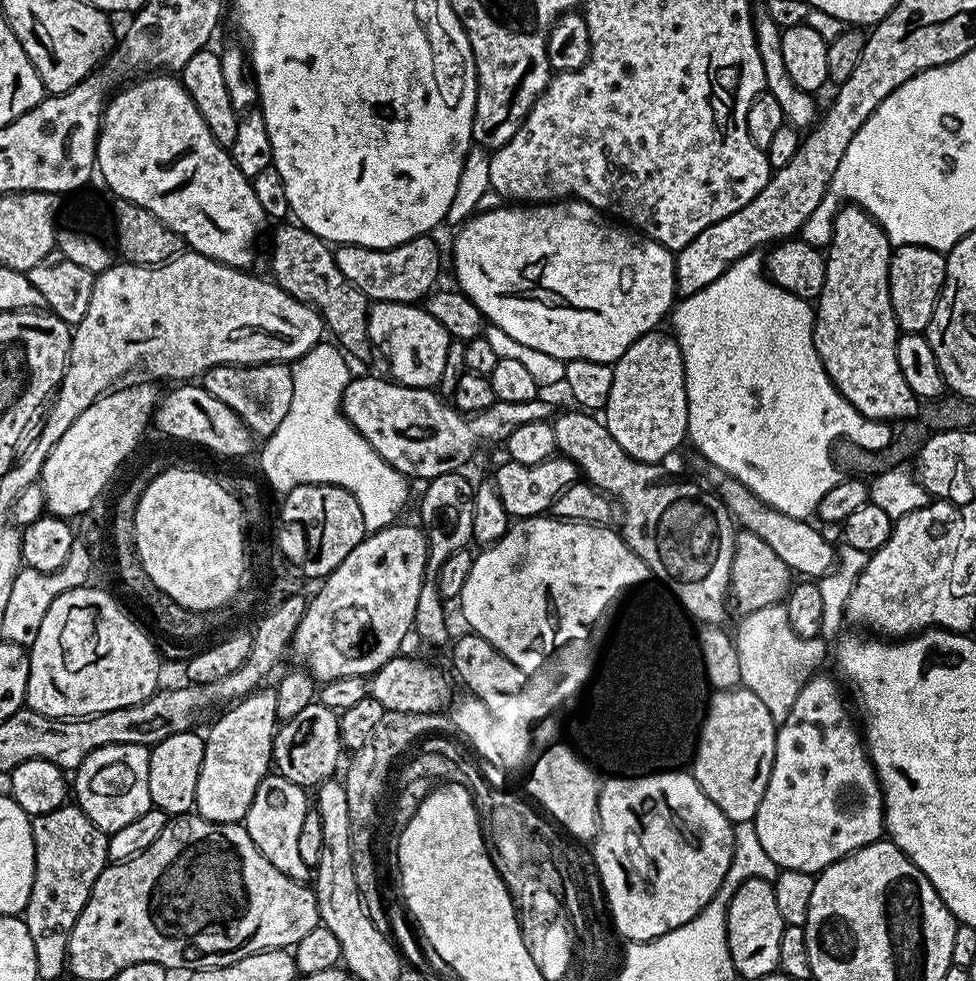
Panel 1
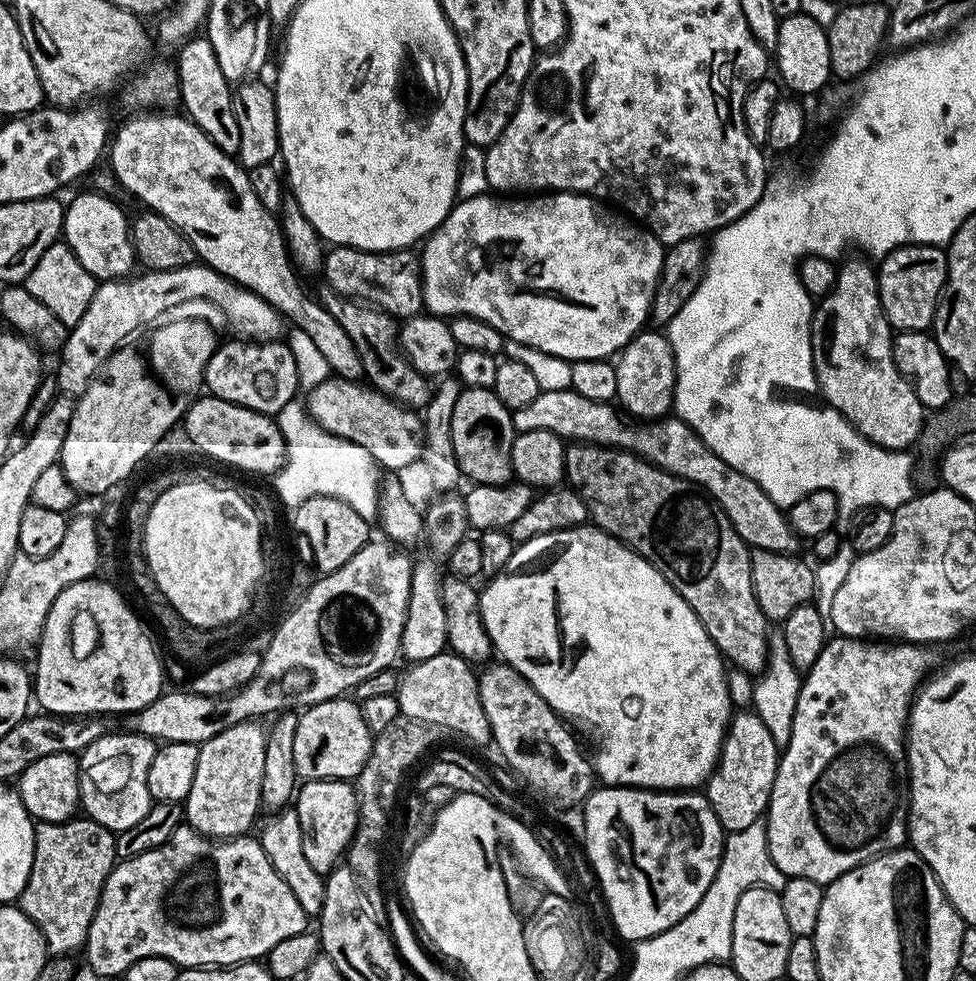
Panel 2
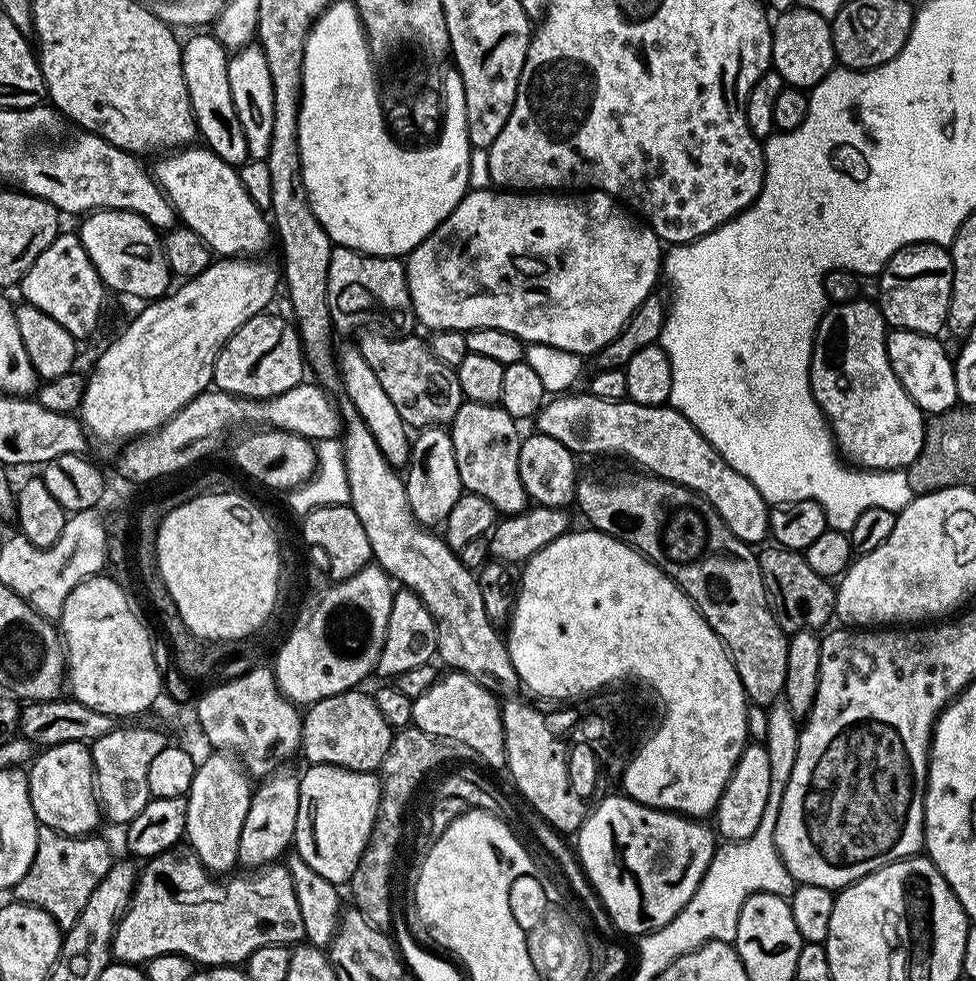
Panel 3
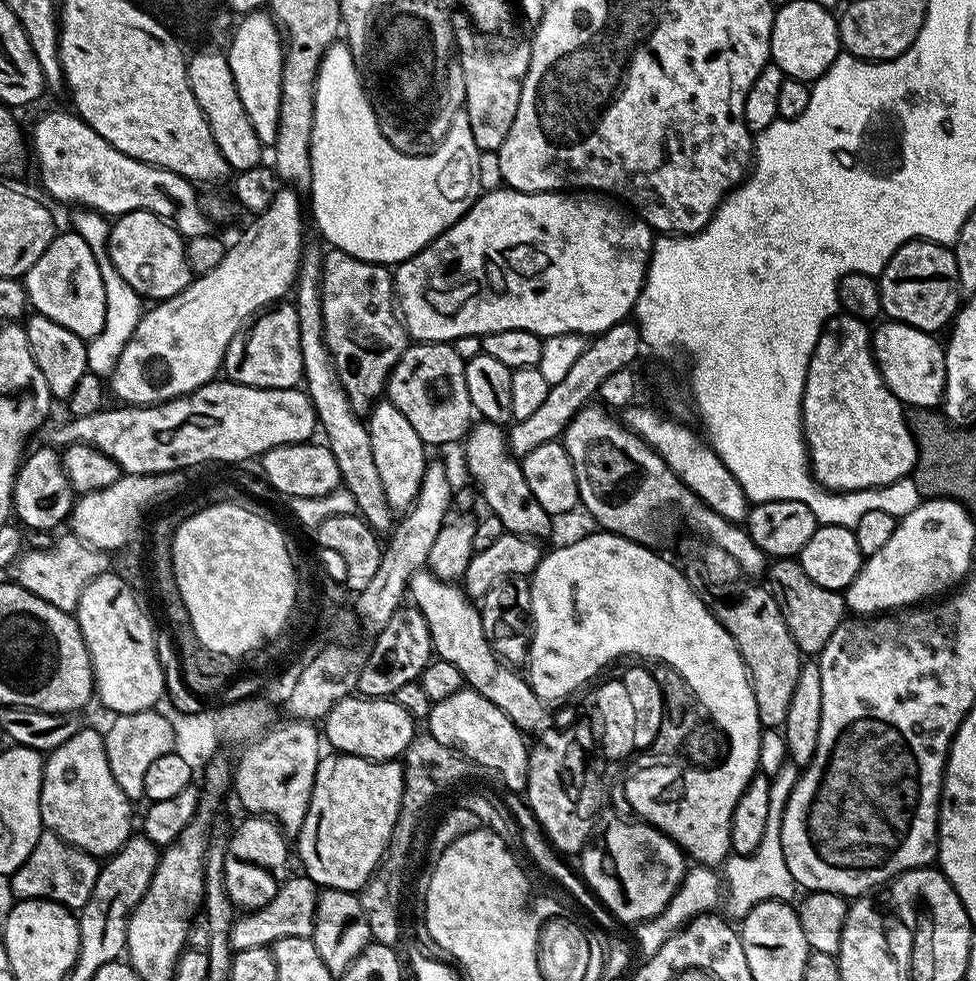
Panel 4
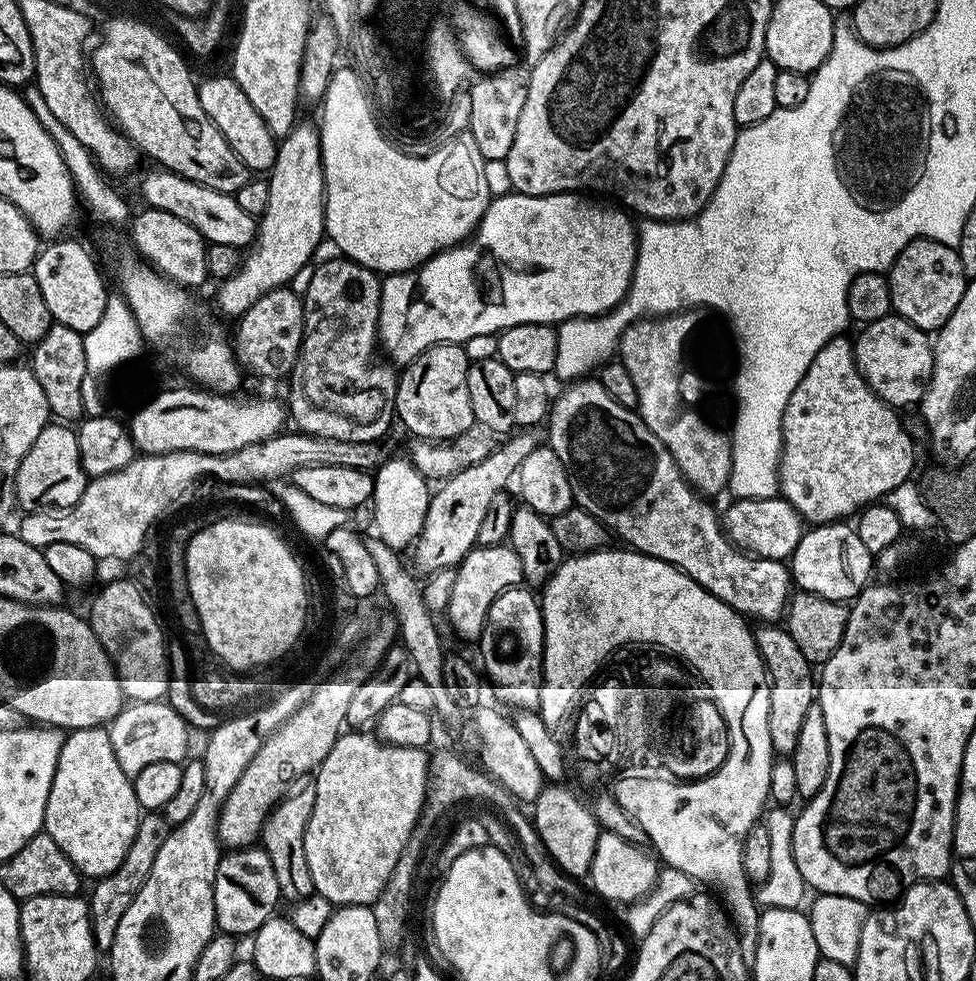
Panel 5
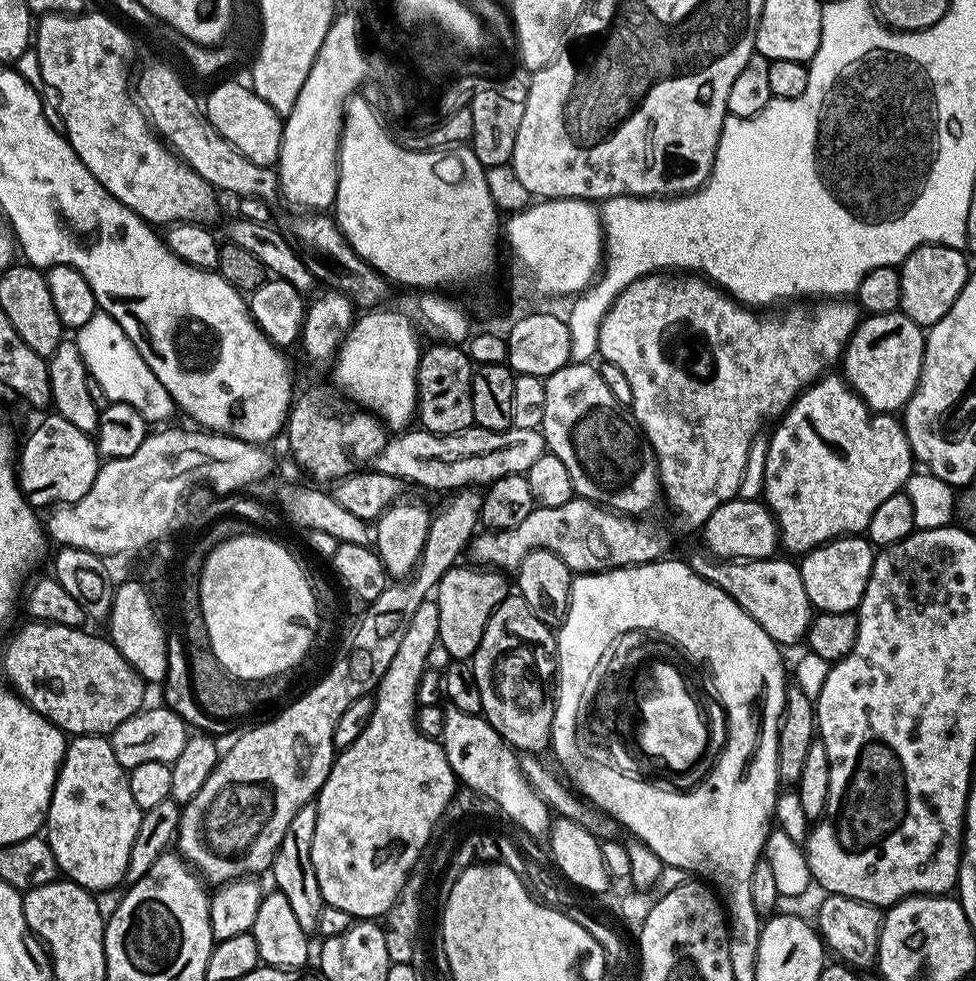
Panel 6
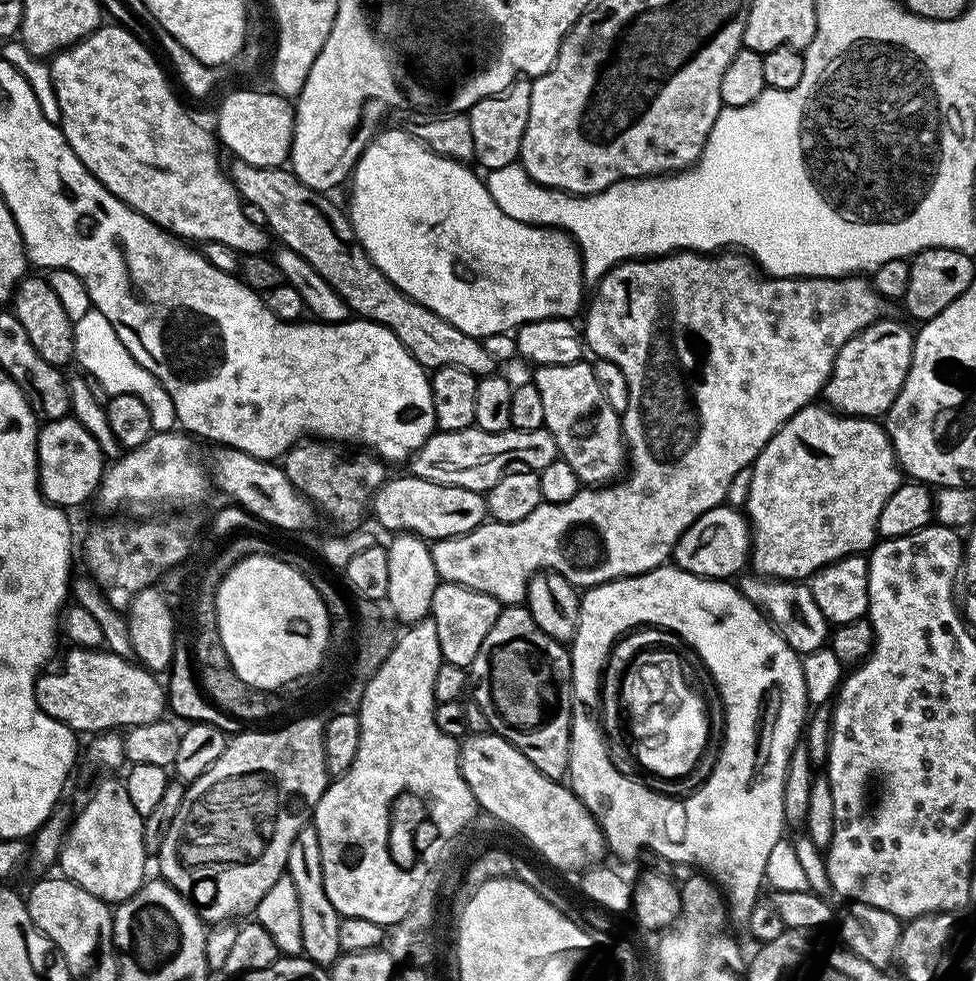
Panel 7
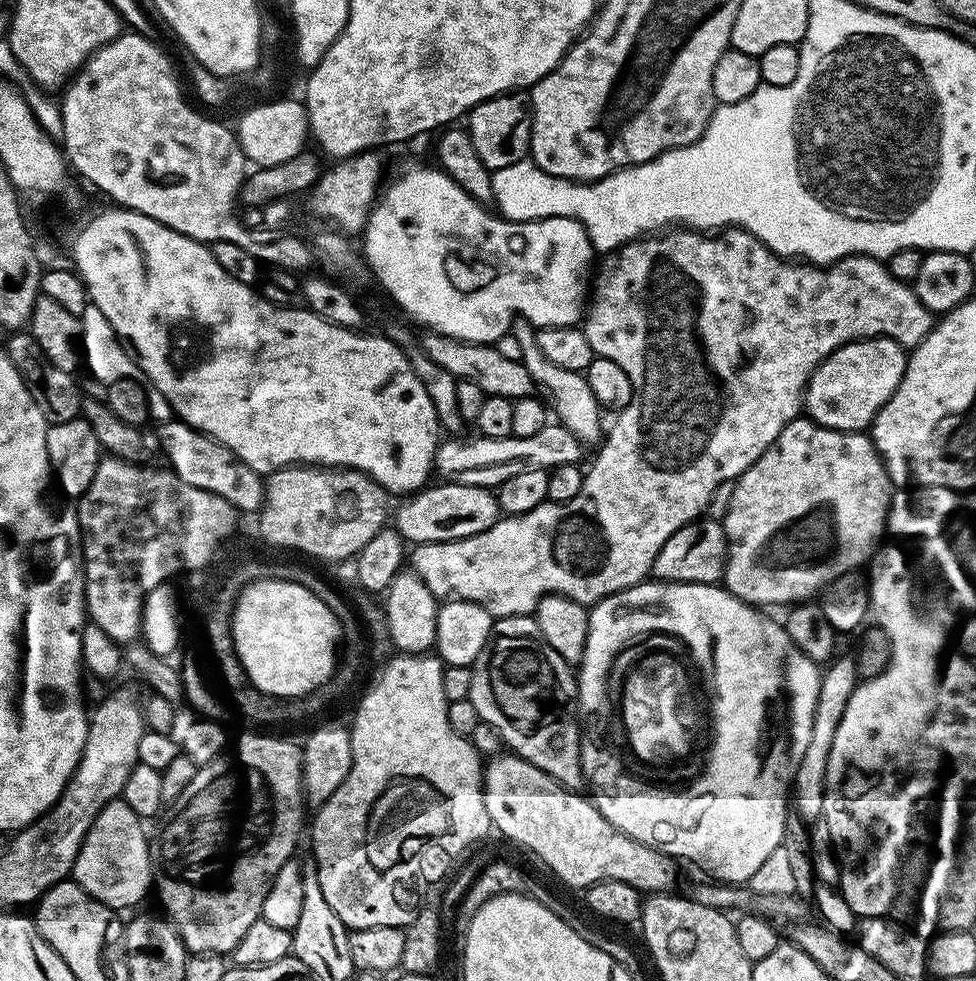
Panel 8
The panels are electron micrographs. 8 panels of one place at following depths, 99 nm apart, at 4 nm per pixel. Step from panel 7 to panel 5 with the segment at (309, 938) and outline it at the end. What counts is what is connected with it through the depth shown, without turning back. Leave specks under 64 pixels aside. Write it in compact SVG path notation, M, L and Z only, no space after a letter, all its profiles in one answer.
M312 786L299 788L295 789L296 793L293 791L285 795L265 820L262 829L262 847L270 854L270 860L274 862L274 874L278 874L281 897L285 901L303 902L314 892L310 878L310 866L306 863L306 826L310 822L310 814L314 814L316 790Z

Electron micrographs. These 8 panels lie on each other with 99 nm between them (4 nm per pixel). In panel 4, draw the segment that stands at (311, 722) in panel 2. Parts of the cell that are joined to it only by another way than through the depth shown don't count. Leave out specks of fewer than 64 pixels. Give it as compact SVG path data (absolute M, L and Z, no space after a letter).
M353 694L339 700L324 717L322 721L322 736L329 749L345 756L361 756L367 760L395 760L403 757L404 751L410 746L410 742L418 735L417 721L394 698L381 698L378 696L362 696Z

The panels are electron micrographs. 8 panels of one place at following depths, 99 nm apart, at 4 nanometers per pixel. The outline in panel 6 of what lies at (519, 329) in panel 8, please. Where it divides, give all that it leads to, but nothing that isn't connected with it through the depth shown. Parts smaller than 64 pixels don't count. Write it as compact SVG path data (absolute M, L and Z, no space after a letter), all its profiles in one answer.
M569 362L562 370L554 370L554 374L543 377L543 381L546 410L542 413L539 429L544 434L547 451L566 465L573 493L581 500L619 512L621 516L647 517L647 512L662 500L660 463L654 450L648 447L636 417L614 398L614 394L610 394L606 382L602 382L599 367L592 362Z

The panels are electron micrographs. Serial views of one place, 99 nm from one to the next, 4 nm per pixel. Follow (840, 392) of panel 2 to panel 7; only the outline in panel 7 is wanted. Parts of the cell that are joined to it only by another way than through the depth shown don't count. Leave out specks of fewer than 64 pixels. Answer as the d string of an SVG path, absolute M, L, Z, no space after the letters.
M820 402L798 410L772 435L756 455L751 472L746 507L752 529L751 571L773 580L797 582L807 581L818 569L843 556L867 553L878 540L878 514L882 514L886 498L902 483L896 451L883 423L862 416L841 416Z

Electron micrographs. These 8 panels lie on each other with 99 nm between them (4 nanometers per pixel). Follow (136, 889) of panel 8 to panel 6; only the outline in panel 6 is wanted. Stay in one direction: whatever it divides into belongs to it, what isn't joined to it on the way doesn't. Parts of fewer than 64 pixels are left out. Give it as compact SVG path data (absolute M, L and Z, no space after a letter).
M73 735L64 749L64 761L56 775L56 785L48 803L46 839L61 873L87 892L101 894L107 888L125 883L130 862L130 850L138 834L142 810L130 794L128 772L114 758L111 739L107 735Z

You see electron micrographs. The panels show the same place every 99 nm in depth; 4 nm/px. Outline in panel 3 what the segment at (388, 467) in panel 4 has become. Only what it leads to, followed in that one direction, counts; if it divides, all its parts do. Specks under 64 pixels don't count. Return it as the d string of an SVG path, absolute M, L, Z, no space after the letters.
M352 342L344 345L341 343L336 354L336 363L340 365L340 383L342 392L348 395L345 396L347 403L354 405L370 430L370 434L374 434L374 442L378 442L378 450L382 450L384 457L394 466L407 465L410 429L405 424L402 414L398 414L394 402L390 402L386 390L382 390L374 370L370 370L370 362L362 358L359 343Z

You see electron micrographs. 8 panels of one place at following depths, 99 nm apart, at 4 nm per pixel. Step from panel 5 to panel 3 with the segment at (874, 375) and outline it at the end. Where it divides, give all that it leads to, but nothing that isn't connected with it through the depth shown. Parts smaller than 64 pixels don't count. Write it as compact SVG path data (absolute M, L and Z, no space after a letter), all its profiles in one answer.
M905 328L889 331L886 350L890 366L902 382L906 394L925 414L945 412L957 407L958 386L956 385L956 365L953 357L939 344L936 336L921 332L911 332Z

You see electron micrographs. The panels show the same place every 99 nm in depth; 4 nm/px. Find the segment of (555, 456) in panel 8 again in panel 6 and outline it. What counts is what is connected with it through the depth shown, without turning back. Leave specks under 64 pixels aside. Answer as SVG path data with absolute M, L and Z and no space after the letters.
M470 427L458 434L439 436L433 432L423 430L404 430L393 435L384 445L374 461L375 471L390 474L395 480L412 484L421 484L424 488L437 488L447 493L449 490L459 490L473 486L487 486L493 484L498 478L510 474L527 474L530 466L538 462L538 458L546 455L544 434L539 428L507 428L504 432L495 432L485 428Z

